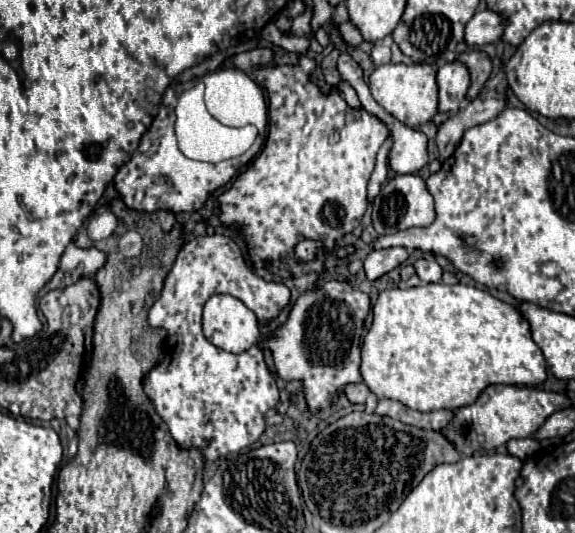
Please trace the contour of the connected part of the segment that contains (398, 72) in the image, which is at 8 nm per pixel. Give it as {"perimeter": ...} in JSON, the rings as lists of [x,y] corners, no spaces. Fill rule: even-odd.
{"perimeter":[[[381,65],[373,71],[369,79],[369,89],[373,99],[395,119],[405,123],[407,127],[417,127],[421,123],[431,121],[437,113],[437,81],[435,69],[431,65]]]}

